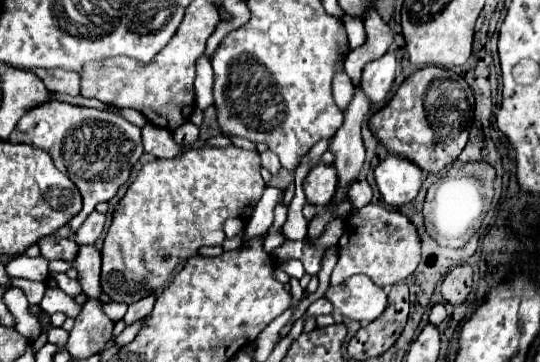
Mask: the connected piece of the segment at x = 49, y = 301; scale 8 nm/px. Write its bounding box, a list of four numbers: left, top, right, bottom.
[39,287,81,317]

